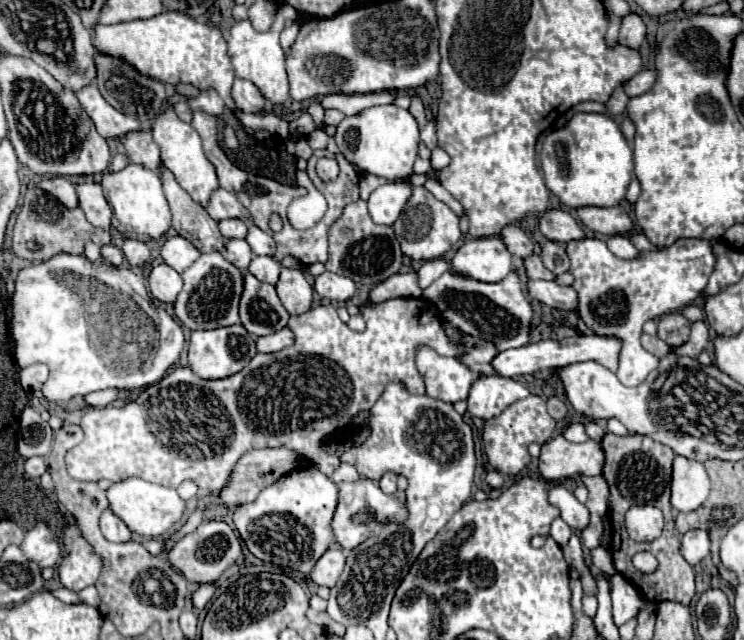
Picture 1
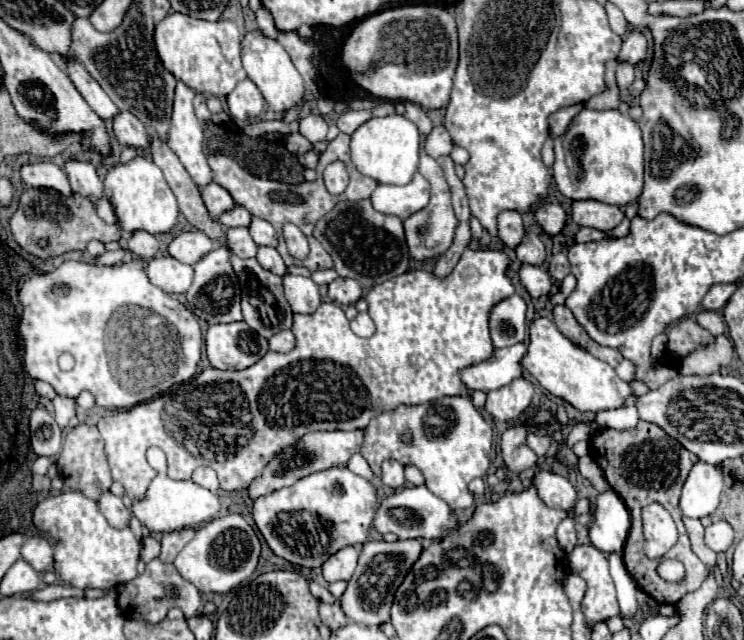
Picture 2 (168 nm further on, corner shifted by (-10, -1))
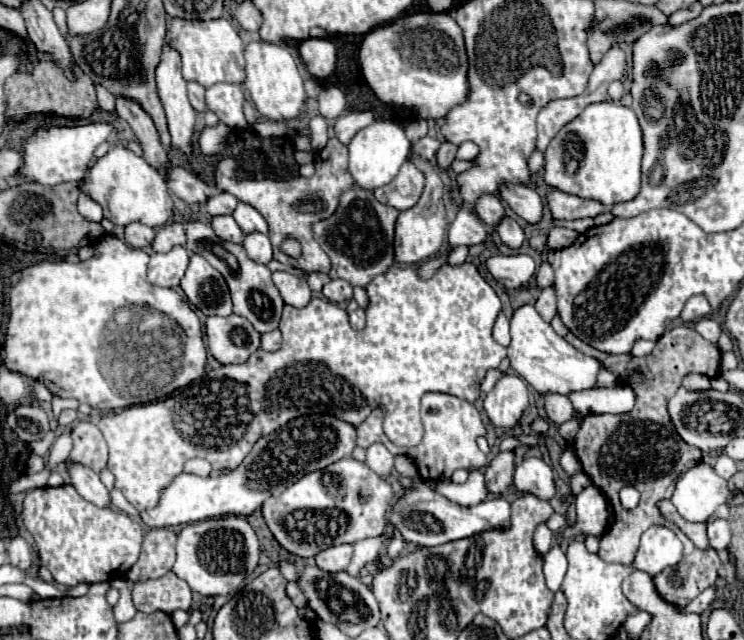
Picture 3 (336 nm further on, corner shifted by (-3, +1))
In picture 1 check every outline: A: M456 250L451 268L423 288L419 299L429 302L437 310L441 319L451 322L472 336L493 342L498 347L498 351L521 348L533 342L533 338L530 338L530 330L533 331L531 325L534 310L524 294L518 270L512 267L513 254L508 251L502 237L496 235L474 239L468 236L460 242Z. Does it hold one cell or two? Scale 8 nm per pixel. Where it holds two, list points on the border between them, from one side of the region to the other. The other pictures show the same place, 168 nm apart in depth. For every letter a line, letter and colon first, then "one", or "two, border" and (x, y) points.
A: two, border (451, 266), (458, 273), (490, 282), (498, 281), (513, 269)

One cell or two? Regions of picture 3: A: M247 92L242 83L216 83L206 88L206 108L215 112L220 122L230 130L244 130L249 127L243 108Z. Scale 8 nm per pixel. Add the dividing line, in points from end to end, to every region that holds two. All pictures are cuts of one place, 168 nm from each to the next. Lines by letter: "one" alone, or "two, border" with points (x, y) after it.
A: one

